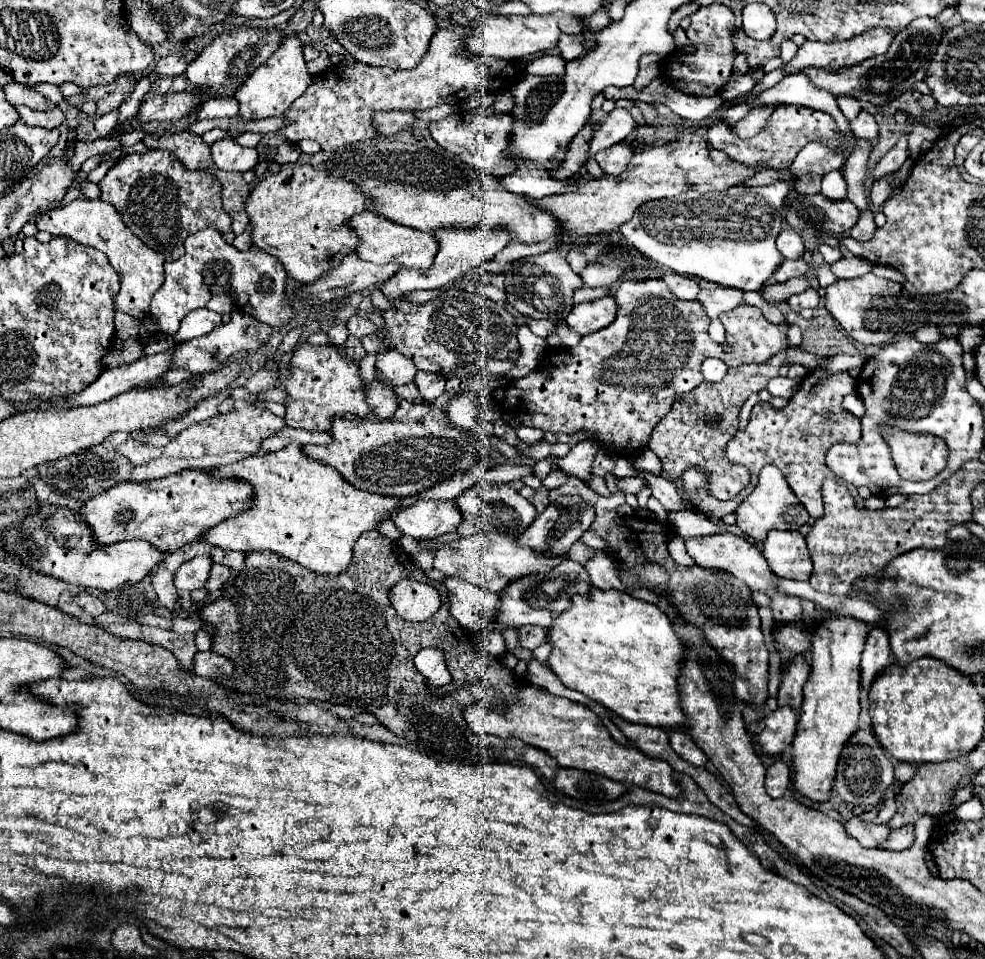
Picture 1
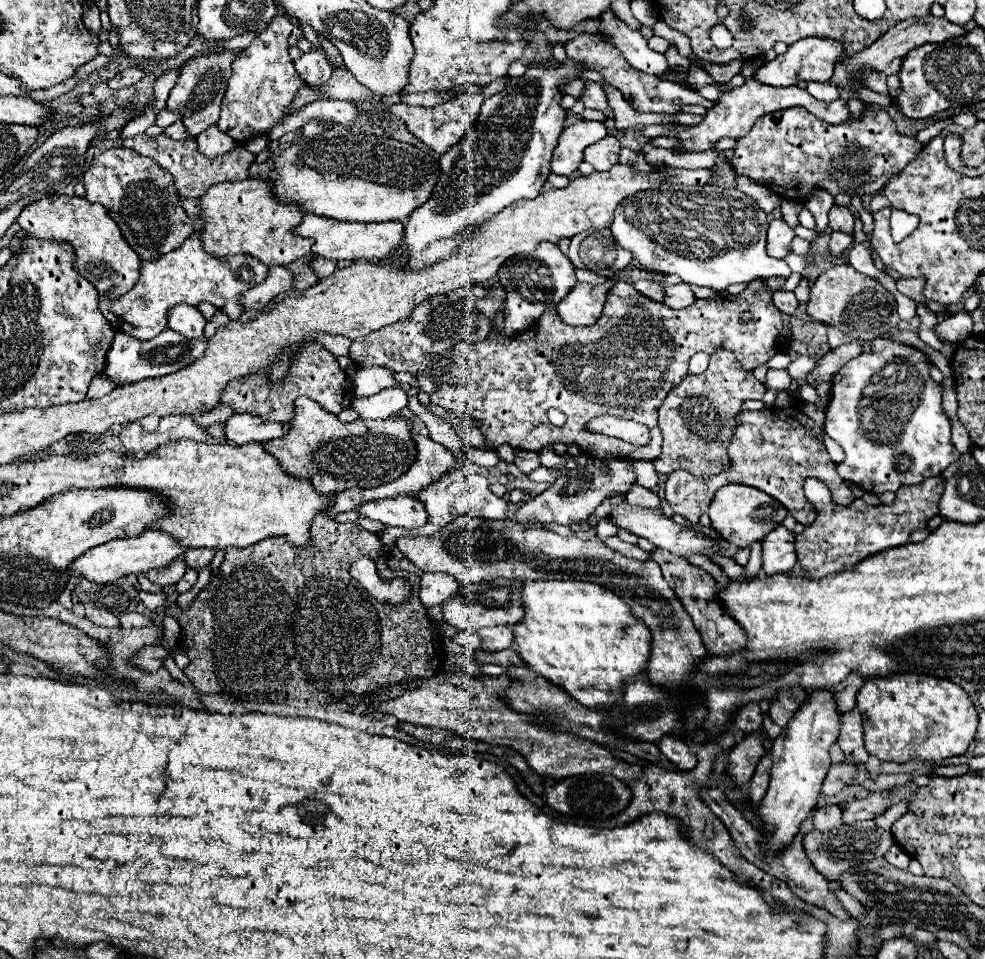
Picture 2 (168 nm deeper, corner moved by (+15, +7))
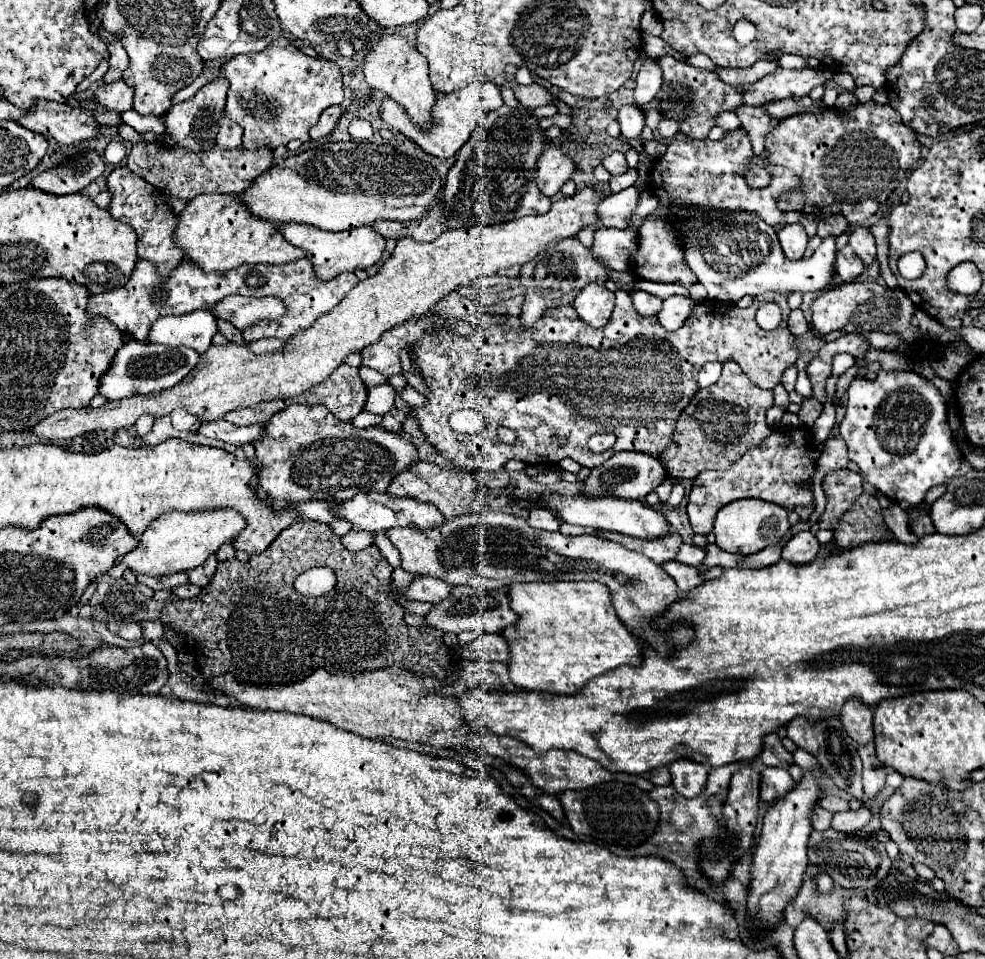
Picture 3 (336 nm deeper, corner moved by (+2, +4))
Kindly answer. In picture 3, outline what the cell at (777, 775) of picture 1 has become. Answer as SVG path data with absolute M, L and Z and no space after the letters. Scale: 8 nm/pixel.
M765 767L761 771L761 801L777 801L789 789L793 789L793 779L787 769L781 767Z

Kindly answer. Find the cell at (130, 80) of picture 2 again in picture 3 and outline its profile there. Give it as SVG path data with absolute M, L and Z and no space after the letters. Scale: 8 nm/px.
M123 81L101 85L95 91L95 99L111 111L123 113L133 109L133 89L129 89L129 85L125 85Z

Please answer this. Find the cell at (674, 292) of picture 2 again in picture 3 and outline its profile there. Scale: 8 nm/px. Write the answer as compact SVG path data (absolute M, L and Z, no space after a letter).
M671 295L671 297L665 299L661 311L657 313L659 323L661 323L665 329L675 331L675 329L679 329L679 327L685 323L685 319L689 317L689 313L693 311L695 305L697 305L697 303L695 303L691 297Z

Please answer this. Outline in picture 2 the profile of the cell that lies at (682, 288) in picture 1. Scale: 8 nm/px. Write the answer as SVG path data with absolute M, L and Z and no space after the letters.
M638 280L638 282L634 282L634 288L636 288L636 292L640 292L642 296L646 296L646 298L652 298L654 302L662 302L662 286L660 284L656 284L654 280Z

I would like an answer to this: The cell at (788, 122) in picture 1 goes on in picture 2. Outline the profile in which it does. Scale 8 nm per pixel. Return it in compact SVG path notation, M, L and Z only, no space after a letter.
M798 106L758 118L752 132L748 132L744 138L738 140L732 158L732 168L736 174L746 176L762 186L768 186L784 200L806 200L814 188L828 190L832 186L834 196L840 194L840 186L844 186L844 192L850 196L864 196L880 192L884 188L884 182L888 182L892 176L904 170L904 166L912 162L912 158L920 150L922 144L916 138L902 136L896 130L896 124L890 118L890 114L882 108L864 108L860 120L850 118L840 124L828 124L812 116L806 108Z

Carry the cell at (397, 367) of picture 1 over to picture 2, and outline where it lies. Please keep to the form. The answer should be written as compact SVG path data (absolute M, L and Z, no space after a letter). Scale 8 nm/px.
M358 368L356 374L352 376L352 382L354 382L354 392L358 398L368 398L368 396L374 396L378 394L380 390L384 388L390 388L390 386L396 386L396 380L394 380L394 372L390 370L380 370L380 368Z

